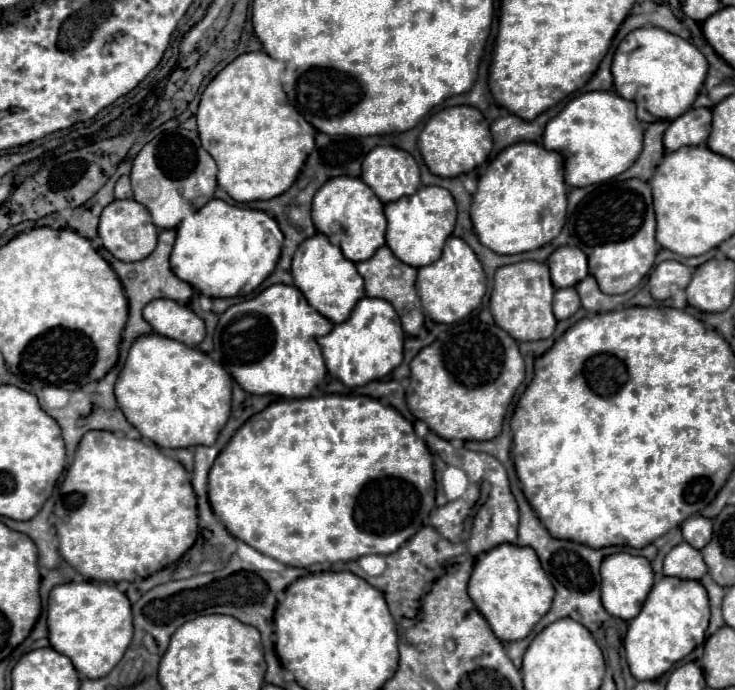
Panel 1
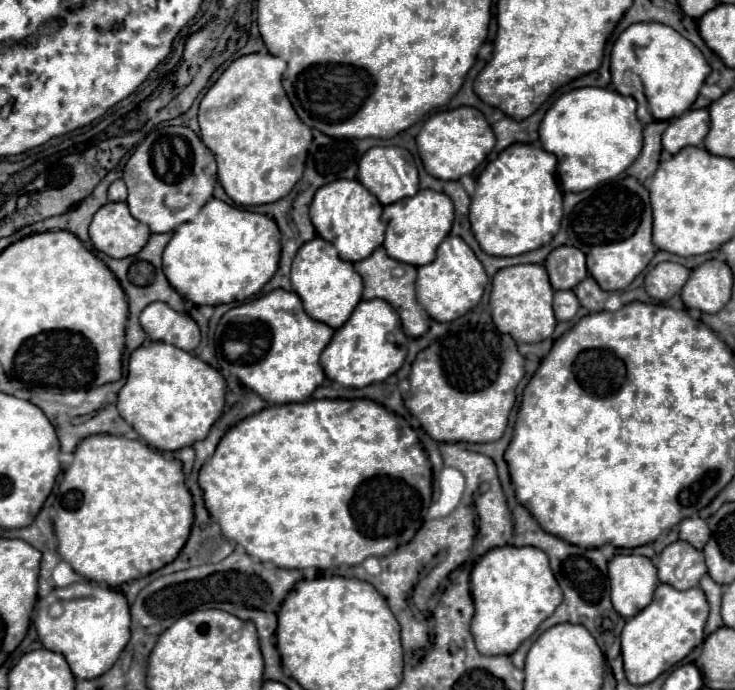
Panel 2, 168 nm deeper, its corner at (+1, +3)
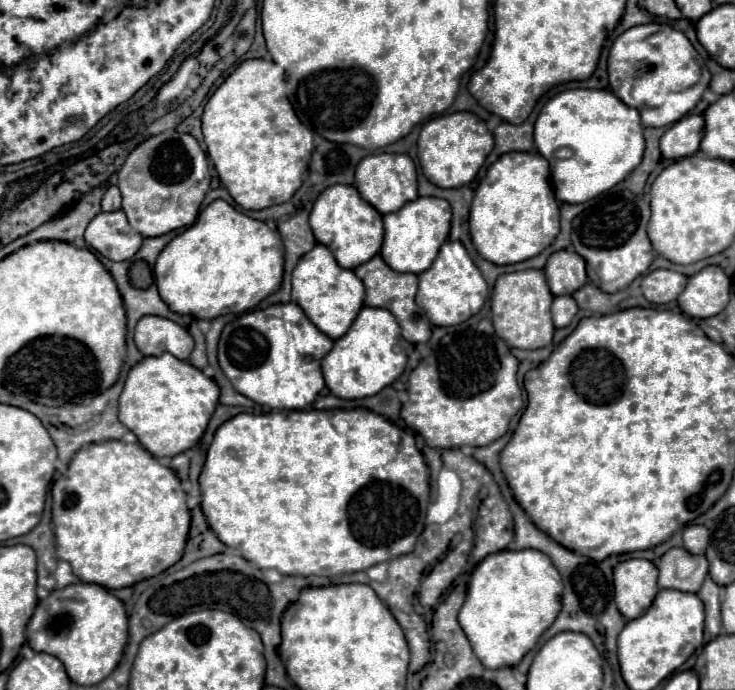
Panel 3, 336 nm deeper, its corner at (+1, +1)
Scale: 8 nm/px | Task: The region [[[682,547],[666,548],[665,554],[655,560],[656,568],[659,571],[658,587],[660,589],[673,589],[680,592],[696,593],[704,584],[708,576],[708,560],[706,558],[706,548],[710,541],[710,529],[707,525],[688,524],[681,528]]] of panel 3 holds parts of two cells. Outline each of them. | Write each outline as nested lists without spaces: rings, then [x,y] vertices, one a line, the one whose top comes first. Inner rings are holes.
[[[688,524],[681,528],[682,531],[682,547],[690,555],[706,555],[710,541],[710,529],[707,525]]]
[[[666,548],[665,554],[655,560],[659,571],[658,587],[680,592],[696,593],[708,576],[706,555],[690,555],[685,548]]]

